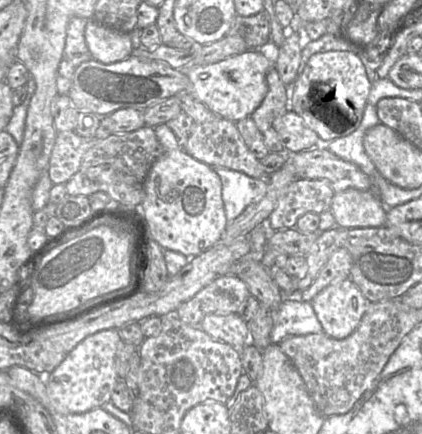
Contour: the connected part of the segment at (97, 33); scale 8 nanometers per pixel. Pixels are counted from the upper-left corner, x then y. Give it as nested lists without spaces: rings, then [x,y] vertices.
[[[89,19],[85,29],[87,47],[95,59],[103,64],[111,64],[132,55],[133,45],[129,33],[122,32]]]

